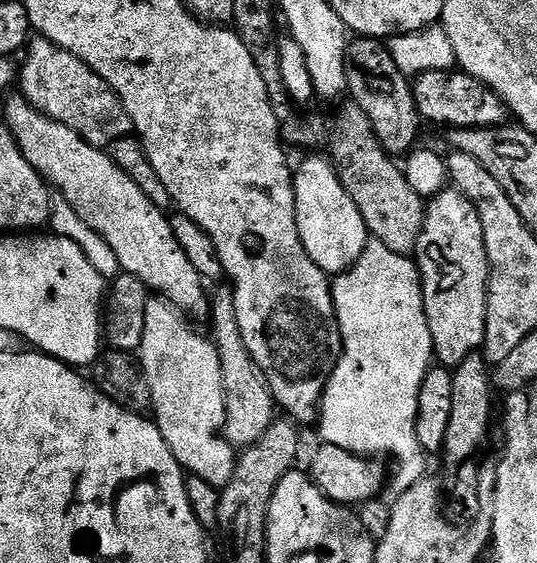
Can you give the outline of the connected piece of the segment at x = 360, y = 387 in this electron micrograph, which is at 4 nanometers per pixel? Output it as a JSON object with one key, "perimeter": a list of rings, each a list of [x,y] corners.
{"perimeter":[[[371,240],[368,241],[365,252],[361,252],[358,260],[344,274],[338,275],[332,281],[331,295],[333,296],[333,304],[335,305],[335,318],[339,321],[339,331],[343,337],[343,354],[339,357],[337,368],[331,373],[331,379],[327,381],[327,386],[323,390],[323,400],[319,403],[317,427],[319,426],[320,439],[323,442],[333,444],[337,448],[345,448],[345,452],[349,452],[350,454],[358,454],[360,456],[383,456],[379,454],[388,454],[389,457],[396,458],[399,461],[399,471],[392,478],[390,475],[389,490],[392,490],[392,495],[401,495],[411,488],[413,484],[425,477],[428,473],[427,462],[429,462],[428,455],[424,454],[423,449],[419,447],[417,432],[415,431],[417,400],[421,392],[421,380],[425,380],[428,370],[431,369],[435,353],[435,345],[431,339],[429,324],[425,316],[423,281],[419,278],[419,267],[415,265],[408,255],[389,252],[389,248],[385,248],[385,244]]]}

